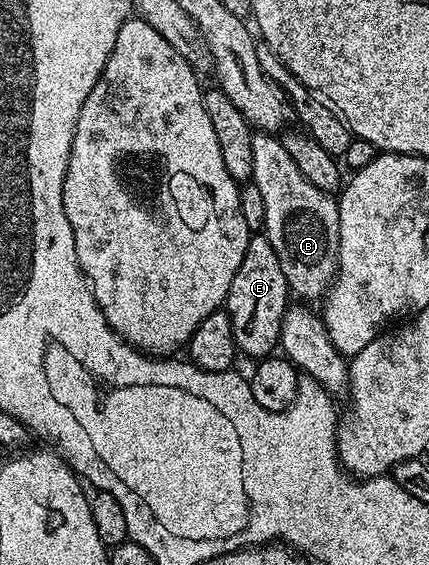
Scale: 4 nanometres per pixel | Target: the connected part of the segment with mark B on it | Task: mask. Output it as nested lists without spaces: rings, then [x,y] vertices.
[[[273,134],[254,135],[251,142],[253,158],[252,183],[259,186],[259,194],[263,194],[263,210],[265,211],[265,227],[263,234],[275,246],[275,254],[279,258],[279,266],[283,266],[283,278],[287,278],[287,286],[294,297],[302,296],[302,301],[320,301],[329,290],[333,277],[337,275],[337,259],[339,258],[339,210],[337,201],[332,195],[319,186],[311,186],[303,174],[299,174],[299,166],[283,150],[280,139]]]

